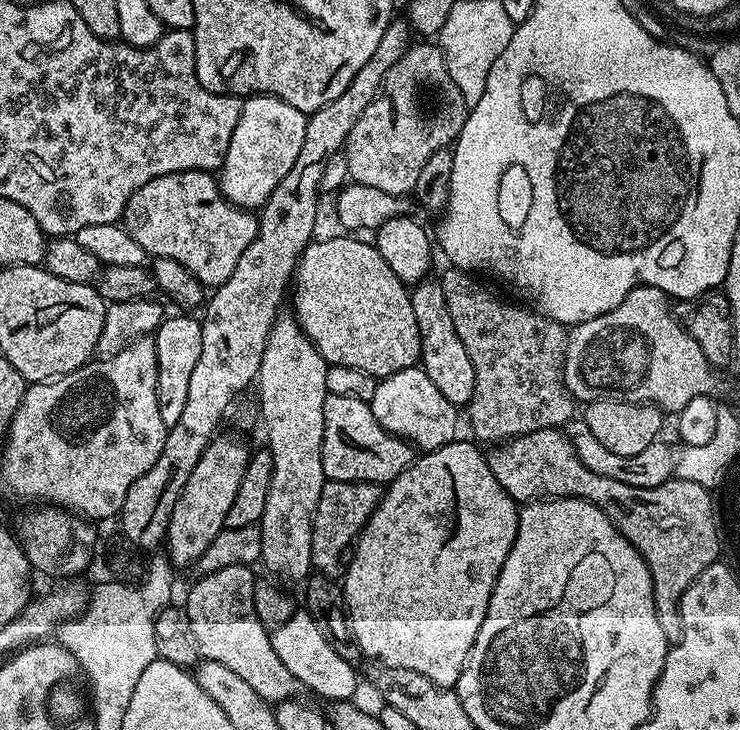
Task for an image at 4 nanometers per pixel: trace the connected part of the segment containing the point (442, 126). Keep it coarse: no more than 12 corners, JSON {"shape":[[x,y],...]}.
{"shape":[[432,42],[413,43],[354,122],[361,186],[415,193],[469,105]]}

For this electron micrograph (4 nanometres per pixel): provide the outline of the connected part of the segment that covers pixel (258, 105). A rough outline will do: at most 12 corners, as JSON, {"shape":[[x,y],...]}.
{"shape":[[250,96],[218,169],[220,193],[259,210],[286,178],[308,116]]}

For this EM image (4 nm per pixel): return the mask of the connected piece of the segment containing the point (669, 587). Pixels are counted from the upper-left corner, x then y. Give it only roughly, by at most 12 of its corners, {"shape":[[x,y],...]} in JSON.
{"shape":[[555,428],[486,459],[511,500],[598,506],[646,562],[669,645],[721,559],[709,489],[626,486]]}

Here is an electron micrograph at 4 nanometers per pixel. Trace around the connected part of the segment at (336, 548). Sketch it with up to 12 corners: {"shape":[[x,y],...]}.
{"shape":[[325,479],[312,519],[312,567],[341,575],[380,504],[378,484]]}

